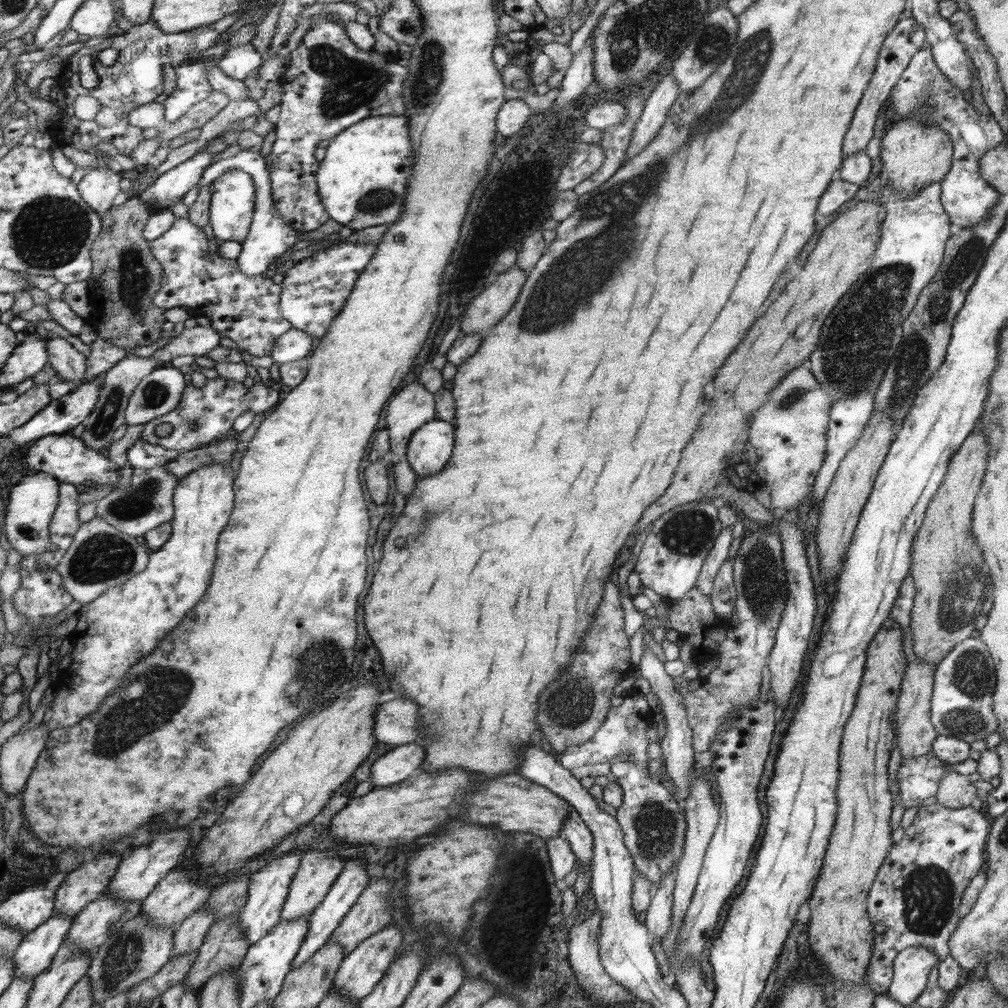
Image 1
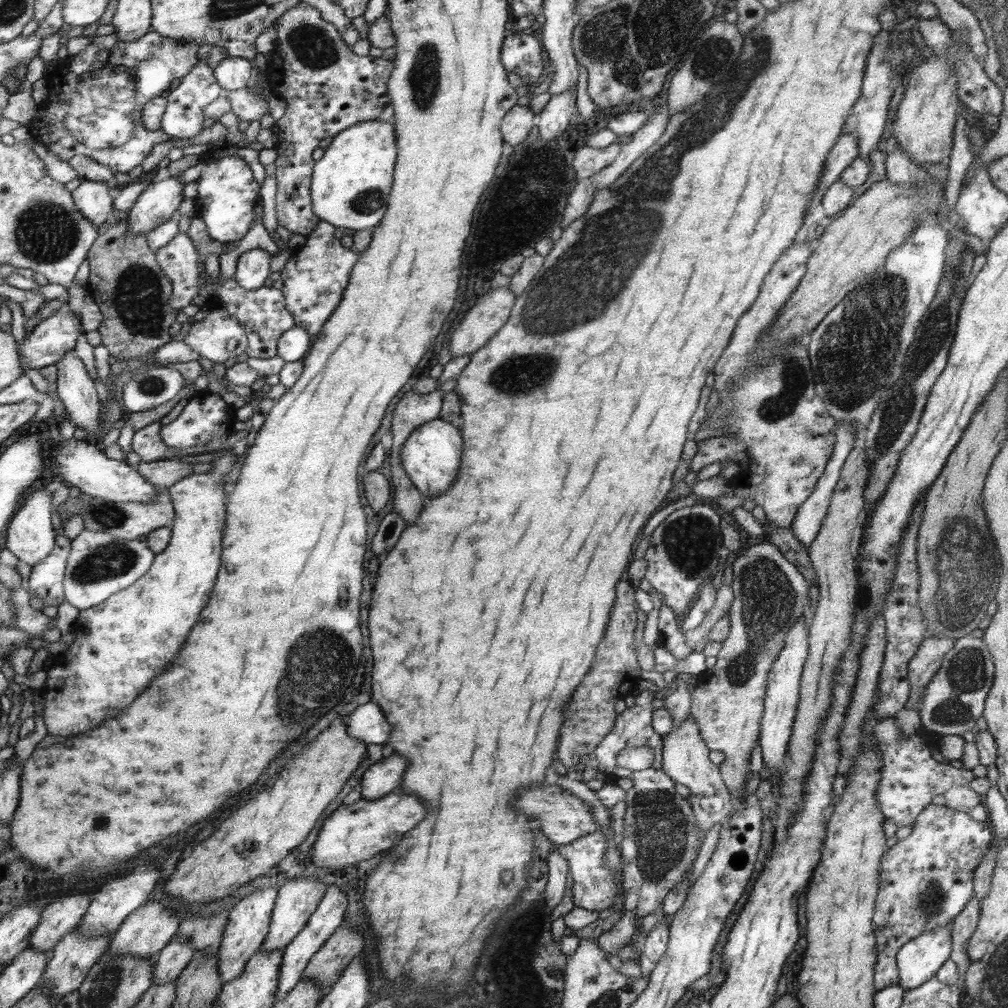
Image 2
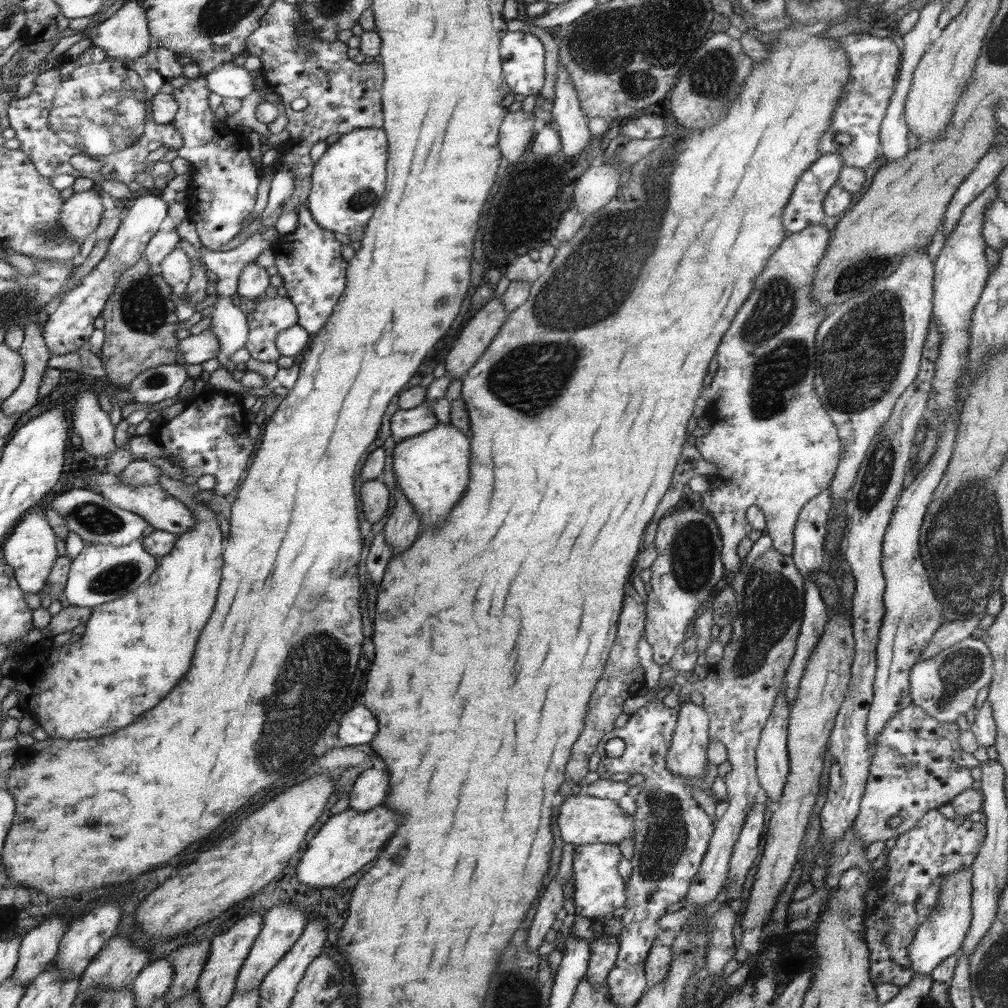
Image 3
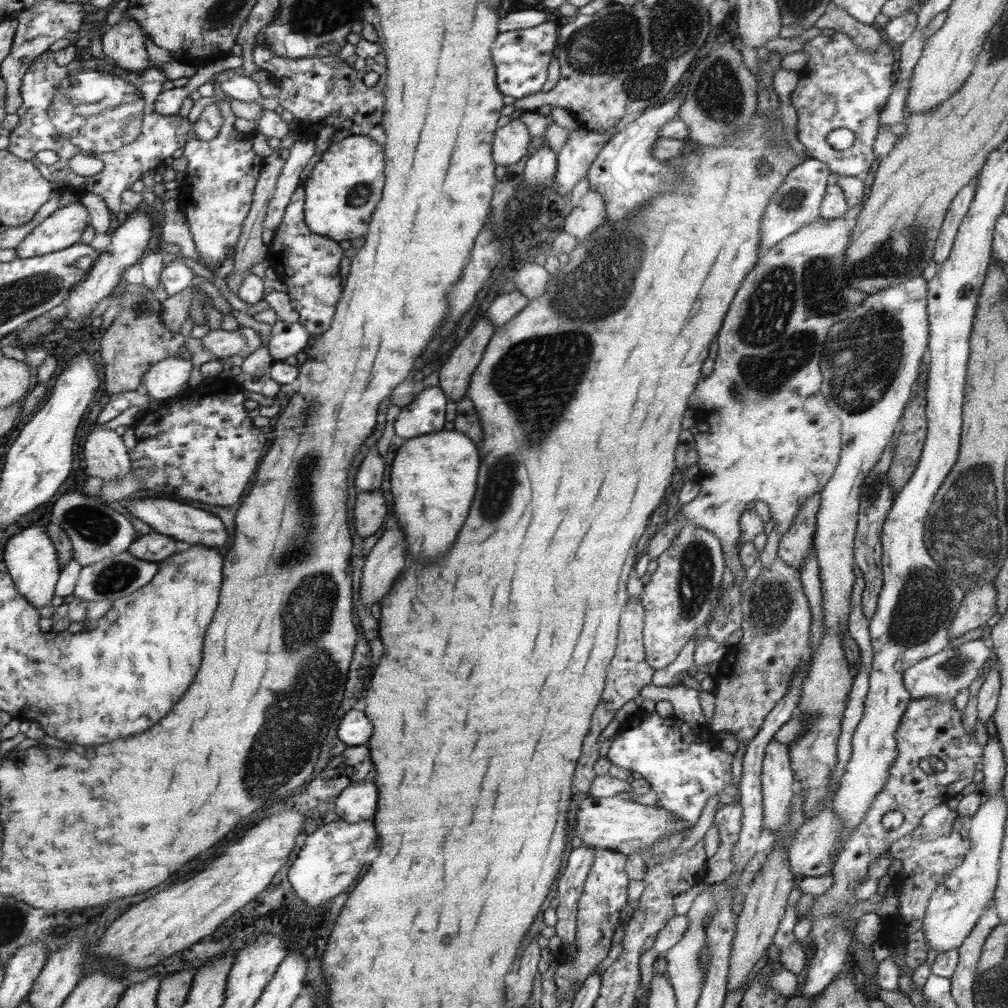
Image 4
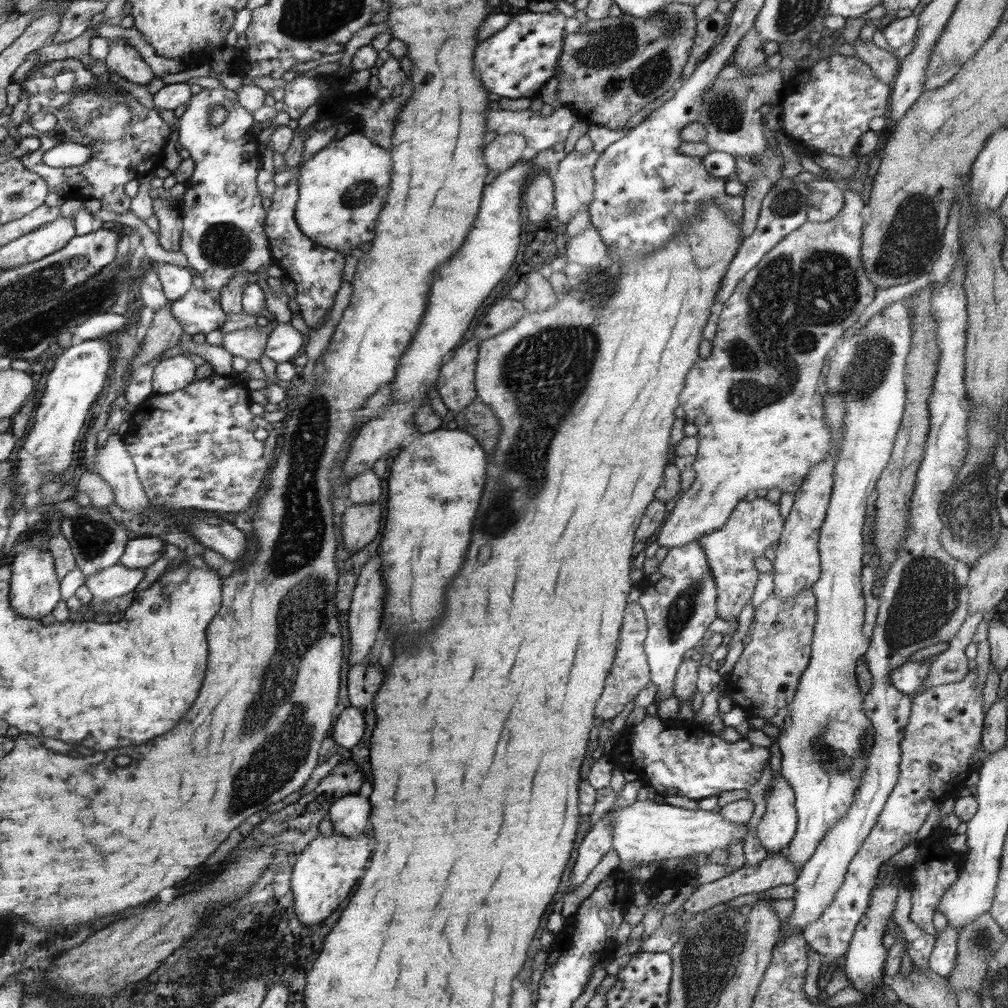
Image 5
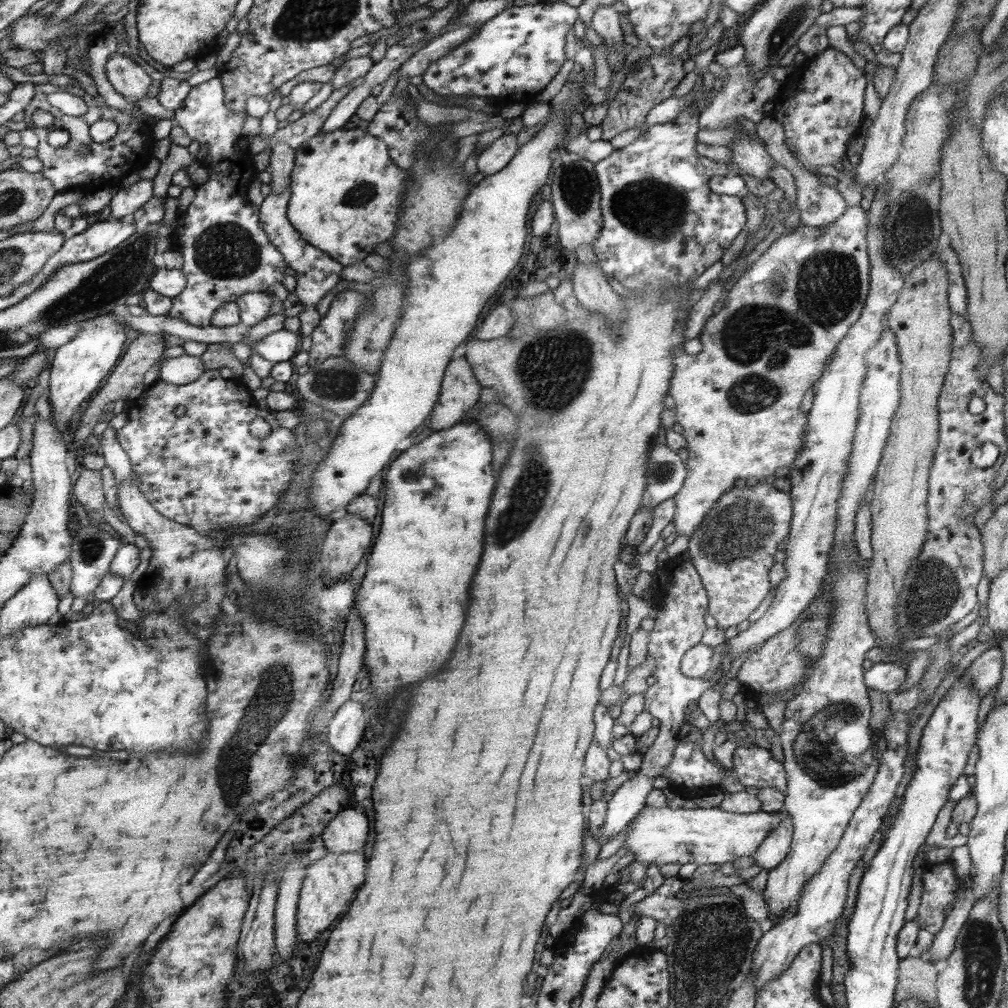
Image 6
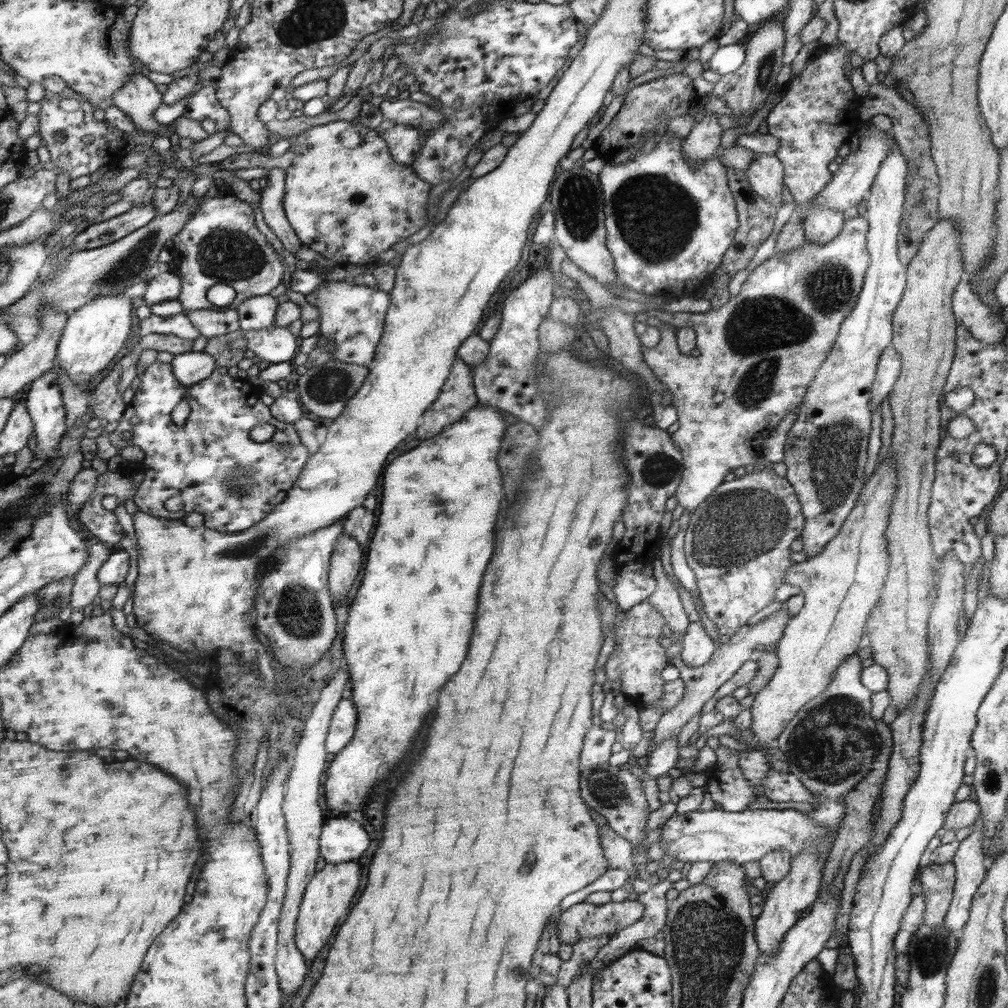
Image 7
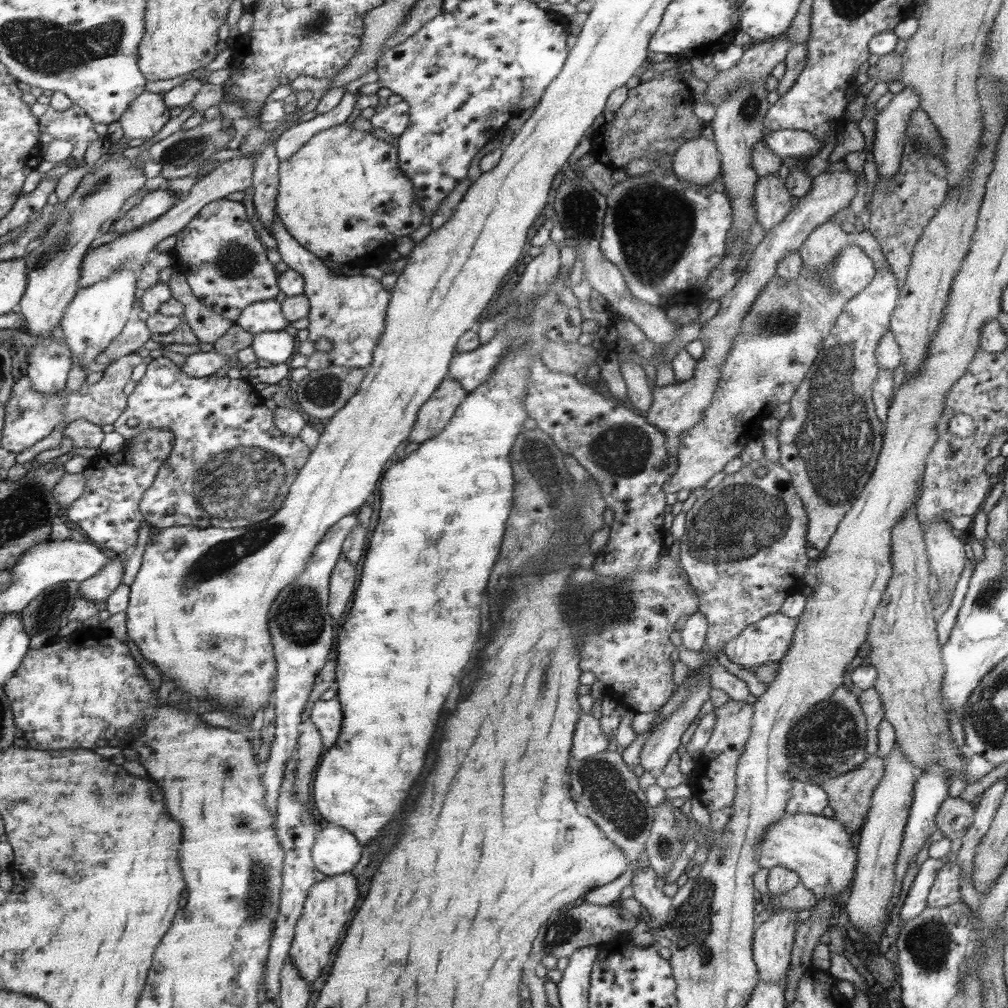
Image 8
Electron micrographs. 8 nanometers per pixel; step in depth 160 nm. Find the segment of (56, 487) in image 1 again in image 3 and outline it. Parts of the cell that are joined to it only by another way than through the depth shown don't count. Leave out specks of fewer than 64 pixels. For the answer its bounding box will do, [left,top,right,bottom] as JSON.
[2,514,58,594]

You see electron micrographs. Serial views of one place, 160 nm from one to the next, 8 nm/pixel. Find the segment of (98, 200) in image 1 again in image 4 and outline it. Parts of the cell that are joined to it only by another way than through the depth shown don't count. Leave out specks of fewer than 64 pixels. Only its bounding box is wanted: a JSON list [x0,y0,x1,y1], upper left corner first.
[16,200,90,258]

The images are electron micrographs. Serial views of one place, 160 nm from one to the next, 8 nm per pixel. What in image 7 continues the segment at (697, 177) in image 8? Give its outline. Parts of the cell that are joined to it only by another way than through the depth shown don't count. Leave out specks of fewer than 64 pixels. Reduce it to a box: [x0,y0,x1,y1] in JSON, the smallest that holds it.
[683,115,722,161]

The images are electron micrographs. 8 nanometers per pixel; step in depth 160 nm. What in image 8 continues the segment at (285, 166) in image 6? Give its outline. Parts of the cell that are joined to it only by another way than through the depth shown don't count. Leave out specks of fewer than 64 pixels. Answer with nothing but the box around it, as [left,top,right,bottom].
[273,209,392,370]

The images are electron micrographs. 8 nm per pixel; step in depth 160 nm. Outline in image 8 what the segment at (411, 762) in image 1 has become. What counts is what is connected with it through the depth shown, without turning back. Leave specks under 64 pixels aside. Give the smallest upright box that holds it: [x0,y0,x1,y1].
[311,825,362,876]

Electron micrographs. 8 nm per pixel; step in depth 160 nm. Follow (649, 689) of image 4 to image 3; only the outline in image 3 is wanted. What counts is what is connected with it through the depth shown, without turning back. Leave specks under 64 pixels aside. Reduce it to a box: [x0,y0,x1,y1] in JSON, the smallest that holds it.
[667,700,709,779]

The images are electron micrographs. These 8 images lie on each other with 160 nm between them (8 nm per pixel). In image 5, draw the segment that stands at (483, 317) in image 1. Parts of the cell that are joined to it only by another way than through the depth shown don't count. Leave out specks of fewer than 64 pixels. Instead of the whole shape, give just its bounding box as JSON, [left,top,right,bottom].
[438,338,480,414]

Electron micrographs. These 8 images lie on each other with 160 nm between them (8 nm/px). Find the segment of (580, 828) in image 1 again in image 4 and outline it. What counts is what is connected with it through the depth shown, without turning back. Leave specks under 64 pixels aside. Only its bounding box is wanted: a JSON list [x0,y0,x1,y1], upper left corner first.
[554,848,628,1000]

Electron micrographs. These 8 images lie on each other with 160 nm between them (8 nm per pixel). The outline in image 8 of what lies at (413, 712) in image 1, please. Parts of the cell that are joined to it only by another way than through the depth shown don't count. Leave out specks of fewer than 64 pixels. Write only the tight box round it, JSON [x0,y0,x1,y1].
[309,697,343,748]

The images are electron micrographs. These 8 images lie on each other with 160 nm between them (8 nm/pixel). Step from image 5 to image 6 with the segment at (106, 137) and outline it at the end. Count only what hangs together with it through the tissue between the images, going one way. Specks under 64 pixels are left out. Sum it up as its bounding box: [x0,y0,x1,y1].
[24,82,156,193]

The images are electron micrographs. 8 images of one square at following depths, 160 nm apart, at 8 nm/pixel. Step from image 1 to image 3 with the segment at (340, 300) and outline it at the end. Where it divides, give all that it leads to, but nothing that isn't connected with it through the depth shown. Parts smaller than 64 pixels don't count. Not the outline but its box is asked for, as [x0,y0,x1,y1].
[272,204,349,335]

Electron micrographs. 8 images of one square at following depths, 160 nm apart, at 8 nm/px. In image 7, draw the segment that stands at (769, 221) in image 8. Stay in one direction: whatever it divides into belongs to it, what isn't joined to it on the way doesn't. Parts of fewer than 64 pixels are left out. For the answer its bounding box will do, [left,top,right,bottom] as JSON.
[745,154,784,208]

